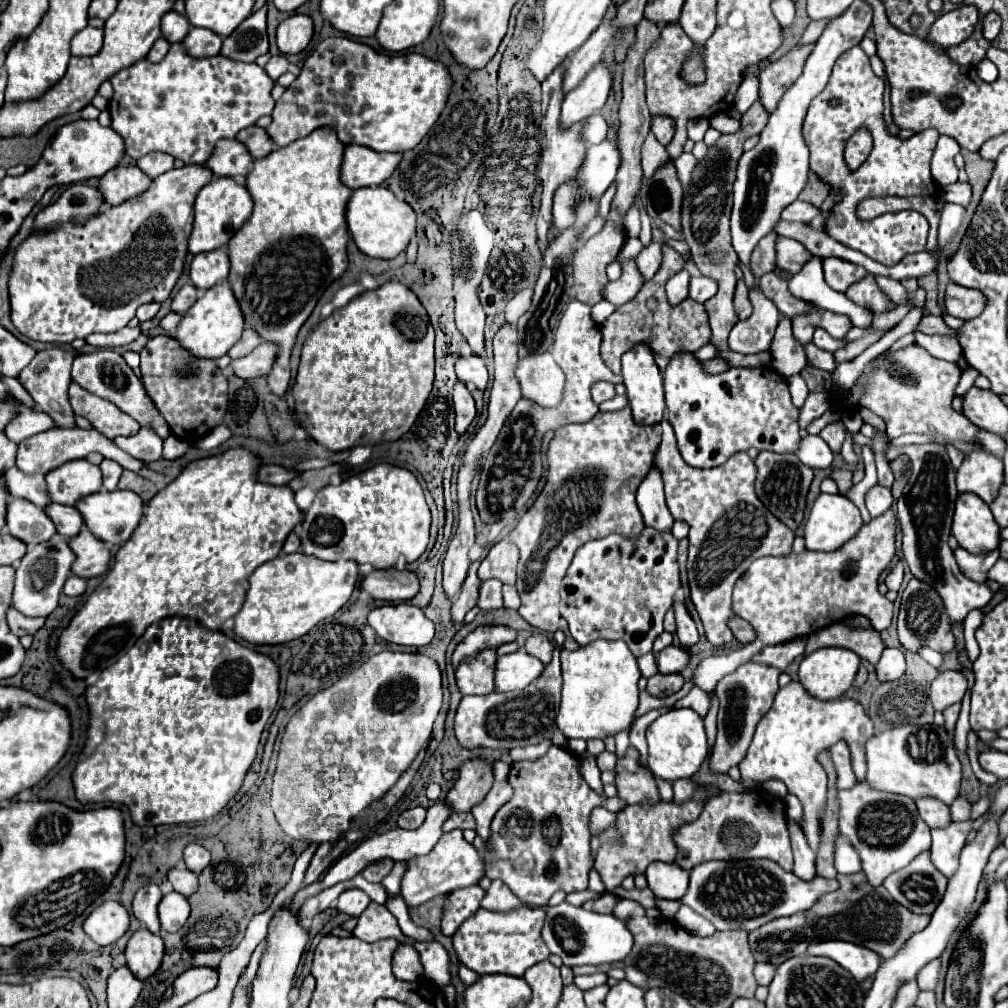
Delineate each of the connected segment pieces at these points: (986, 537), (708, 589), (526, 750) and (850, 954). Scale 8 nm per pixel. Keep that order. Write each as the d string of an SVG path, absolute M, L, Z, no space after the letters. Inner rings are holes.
M976 494L958 496L952 534L972 554L984 554L1000 546L1000 526L996 526L990 506Z
M666 418L660 422L662 424L662 442L654 454L654 466L660 470L664 478L664 492L666 492L666 504L676 520L684 520L690 524L690 548L688 548L688 582L690 582L690 592L692 592L692 602L702 618L704 632L710 644L714 646L724 646L734 640L732 630L728 628L730 618L734 618L732 610L732 588L734 582L748 570L748 566L760 558L760 556L788 556L792 552L792 542L794 542L794 532L780 522L776 516L766 510L766 506L756 498L756 466L754 460L746 452L736 452L728 462L714 466L714 468L692 468L684 462L678 446L676 446L676 436L672 426L666 422Z
M540 742L536 745L518 747L510 750L510 756L513 762L536 760L536 758L542 758L550 746L552 746L552 742Z
M844 940L814 942L812 946L808 946L806 952L810 956L828 956L830 960L846 968L858 982L872 978L882 962L882 958L874 950L868 950L866 946L858 946L854 942L844 942Z

